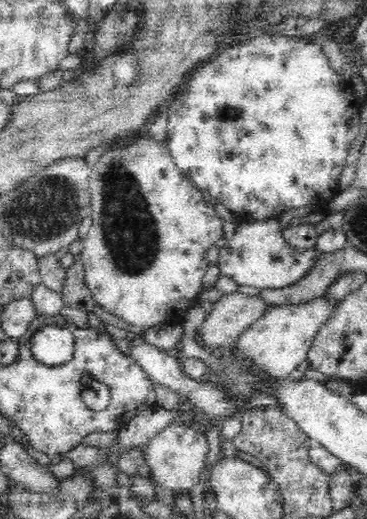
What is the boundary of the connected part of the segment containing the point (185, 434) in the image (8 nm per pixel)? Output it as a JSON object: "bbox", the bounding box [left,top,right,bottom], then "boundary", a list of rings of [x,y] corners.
{"bbox":[143,422,209,494],"boundary":[[[176,422],[165,427],[159,434],[153,435],[143,446],[143,450],[144,459],[151,470],[151,480],[155,485],[173,489],[175,494],[180,494],[190,492],[190,489],[198,484],[209,452],[209,444],[206,436],[199,430]]]}

